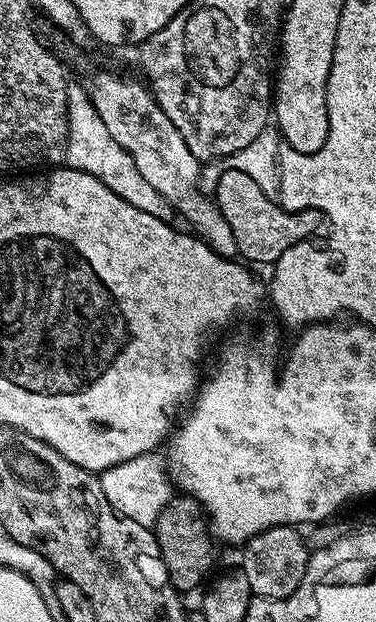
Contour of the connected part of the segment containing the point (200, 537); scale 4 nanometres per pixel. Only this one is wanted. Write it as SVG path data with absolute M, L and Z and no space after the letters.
M177 494L169 499L165 509L158 516L155 525L157 545L165 560L169 582L178 593L186 594L192 588L202 587L201 579L213 568L213 547L215 541L209 530L209 521L201 504L188 494Z

